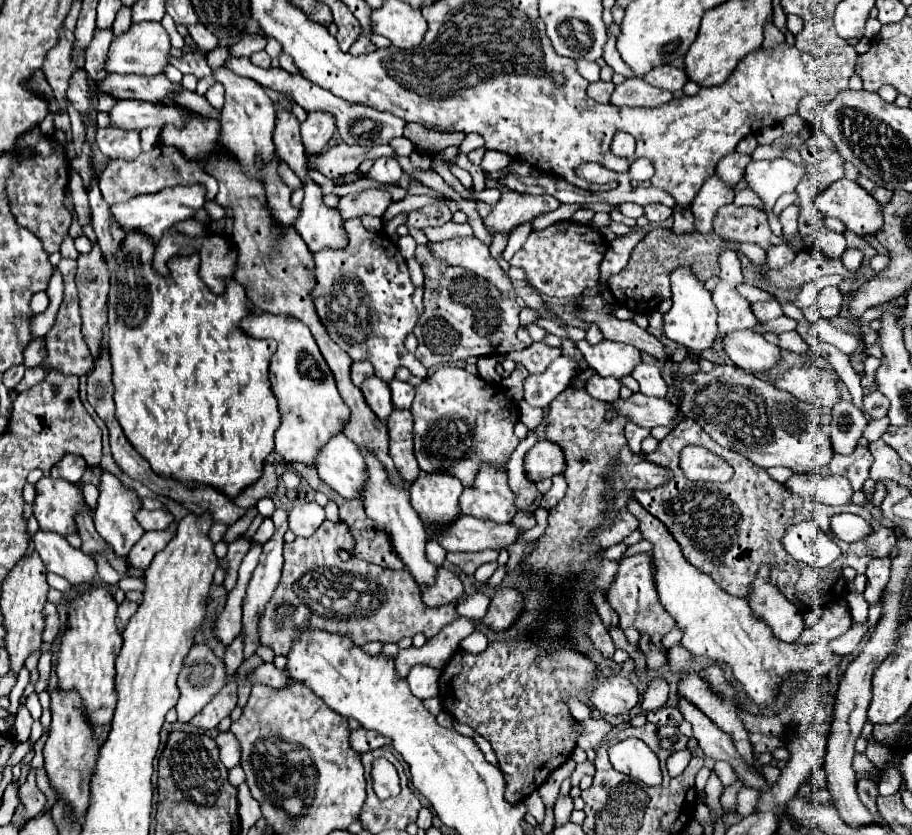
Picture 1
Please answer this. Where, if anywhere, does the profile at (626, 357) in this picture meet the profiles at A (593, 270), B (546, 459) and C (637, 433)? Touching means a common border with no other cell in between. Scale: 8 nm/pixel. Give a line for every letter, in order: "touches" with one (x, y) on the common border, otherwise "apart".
A: apart
B: apart
C: apart

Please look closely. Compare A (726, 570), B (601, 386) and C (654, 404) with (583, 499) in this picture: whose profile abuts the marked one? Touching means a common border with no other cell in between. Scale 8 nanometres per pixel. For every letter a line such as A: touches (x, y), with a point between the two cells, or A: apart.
A: touches (661, 465)
B: touches (594, 397)
C: touches (616, 414)

